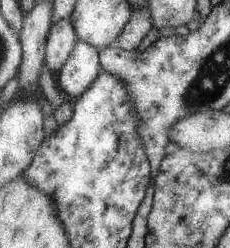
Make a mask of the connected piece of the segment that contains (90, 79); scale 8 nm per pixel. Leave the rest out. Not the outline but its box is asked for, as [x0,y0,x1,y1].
[59,40,101,99]

